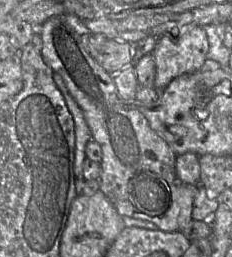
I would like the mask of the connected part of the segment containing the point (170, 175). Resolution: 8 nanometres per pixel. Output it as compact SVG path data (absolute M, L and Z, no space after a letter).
M50 17L39 28L42 39L42 56L50 68L60 74L71 96L81 108L90 129L92 139L101 147L100 190L112 202L123 217L154 223L160 231L175 232L184 229L192 220L193 201L198 185L183 182L175 170L176 154L168 143L149 125L146 117L137 109L128 107L120 98L112 75L107 73L84 49L80 35L65 17Z

